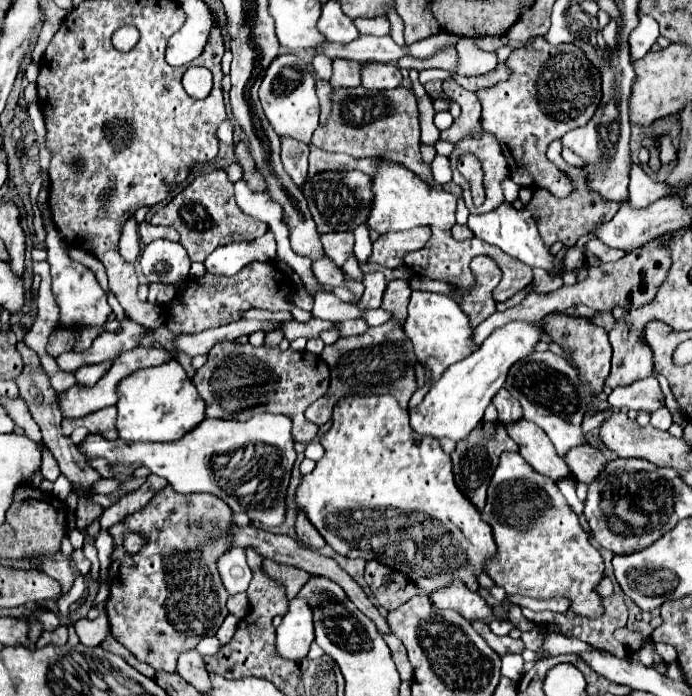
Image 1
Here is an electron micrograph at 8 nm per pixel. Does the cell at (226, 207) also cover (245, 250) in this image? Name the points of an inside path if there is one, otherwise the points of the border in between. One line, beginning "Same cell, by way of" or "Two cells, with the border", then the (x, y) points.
Two cells, with the border (206, 259), (219, 246), (240, 241), (251, 241), (262, 237), (269, 230)

